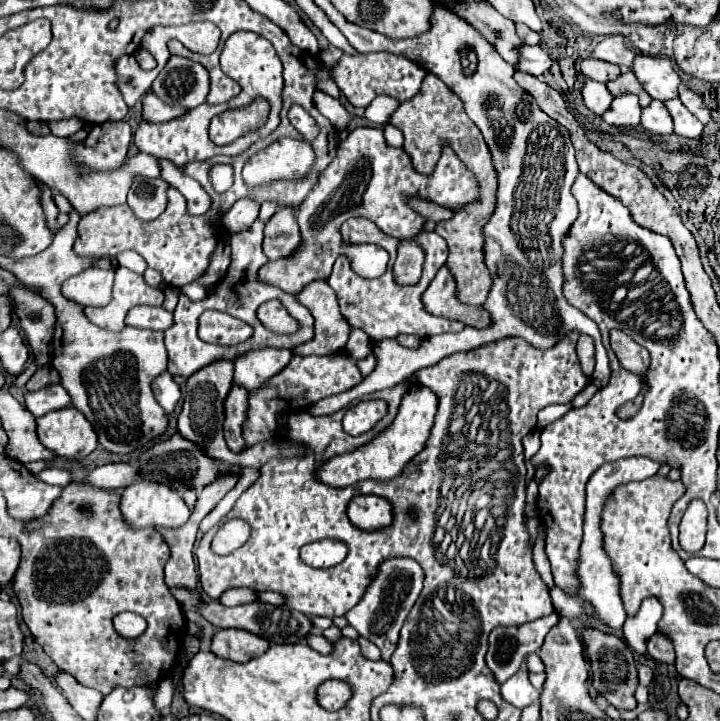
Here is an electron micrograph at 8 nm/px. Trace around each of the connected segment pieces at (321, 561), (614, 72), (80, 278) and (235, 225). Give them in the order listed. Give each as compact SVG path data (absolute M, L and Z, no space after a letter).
M318 540L302 546L300 556L312 568L330 568L346 558L346 544L338 540Z
M584 58L580 64L580 70L586 78L598 80L598 82L610 82L610 80L618 78L618 74L620 74L618 66L604 62L604 60L596 60L596 58Z
M88 268L64 282L64 296L80 306L104 306L112 298L114 270Z
M242 198L240 204L236 204L236 208L226 214L224 224L226 224L226 228L228 228L232 234L234 234L234 232L244 232L244 230L248 230L248 228L252 226L252 222L258 218L258 210L260 210L260 206L258 206L254 200Z

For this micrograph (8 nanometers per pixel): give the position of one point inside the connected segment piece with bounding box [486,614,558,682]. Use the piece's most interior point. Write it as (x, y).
(509, 645)

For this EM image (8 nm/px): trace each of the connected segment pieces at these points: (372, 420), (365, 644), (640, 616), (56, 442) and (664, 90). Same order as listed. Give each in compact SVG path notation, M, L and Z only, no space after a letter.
M366 400L352 406L344 416L344 430L350 436L360 436L376 426L378 420L382 420L388 412L388 404L384 400Z
M358 638L358 644L360 644L360 652L362 652L362 656L366 656L366 658L370 658L370 660L380 660L380 650L370 642L370 640L366 640L366 638Z
M646 598L646 600L642 600L638 612L634 616L626 618L622 632L624 632L626 644L634 652L646 654L646 644L648 644L650 636L658 630L662 612L664 612L664 606L658 602L658 598Z
M74 406L46 414L36 422L40 442L58 458L80 462L98 444L94 428Z
M638 54L632 66L636 78L644 86L644 90L656 100L668 100L678 96L680 76L672 68L672 62L666 56L644 56Z

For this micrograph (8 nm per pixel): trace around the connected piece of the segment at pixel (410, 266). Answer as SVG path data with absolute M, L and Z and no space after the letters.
M356 128L348 134L346 140L340 142L338 154L332 164L324 170L318 184L310 192L310 198L302 202L298 208L296 220L302 230L302 248L286 260L268 262L258 272L258 280L264 284L278 286L288 294L296 294L304 284L312 280L326 280L330 276L334 260L344 252L352 250L356 244L344 244L340 236L340 226L354 216L362 216L372 220L384 234L400 238L396 272L394 278L398 284L414 284L420 278L424 252L412 242L416 234L422 232L424 220L406 204L408 196L428 198L444 208L456 210L478 198L478 182L464 168L464 164L456 158L450 148L442 150L442 156L436 164L432 176L418 174L412 166L410 156L402 148L390 148L384 142L382 128Z

